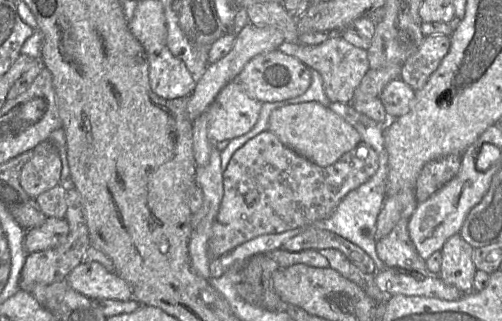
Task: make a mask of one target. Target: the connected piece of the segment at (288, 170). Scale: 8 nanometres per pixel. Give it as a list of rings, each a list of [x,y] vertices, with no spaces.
[[[270,130],[247,141],[223,171],[224,194],[208,241],[210,260],[264,234],[277,234],[328,219],[341,200],[376,173],[378,153],[360,141],[334,164],[321,167],[284,145]]]

